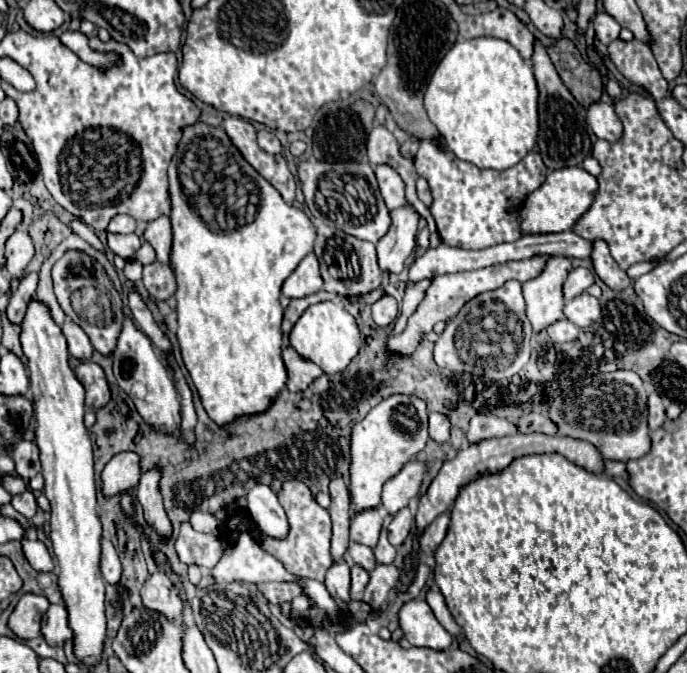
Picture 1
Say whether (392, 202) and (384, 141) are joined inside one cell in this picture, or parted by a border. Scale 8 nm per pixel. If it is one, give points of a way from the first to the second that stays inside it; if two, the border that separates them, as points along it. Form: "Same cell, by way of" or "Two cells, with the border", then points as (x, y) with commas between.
Two cells, with the border (373, 167), (376, 167), (377, 165), (388, 165), (391, 166), (400, 175), (400, 178), (402, 178), (402, 180), (404, 181), (405, 197), (407, 203)

